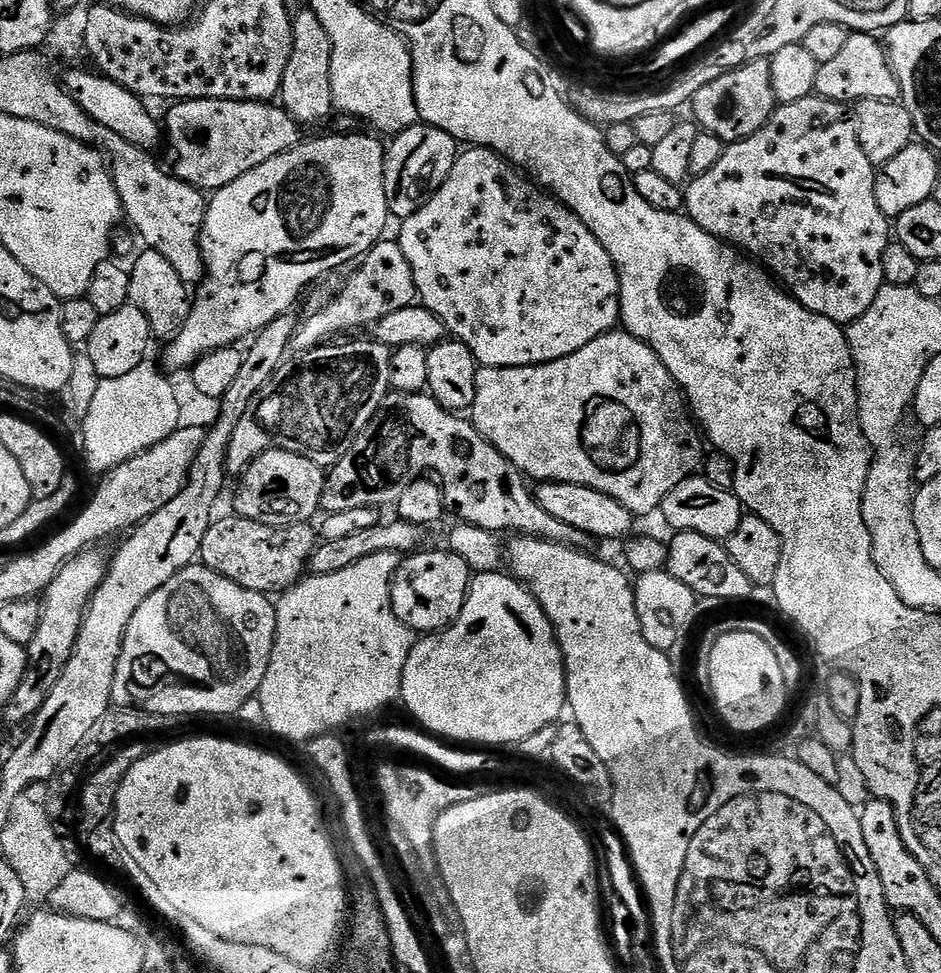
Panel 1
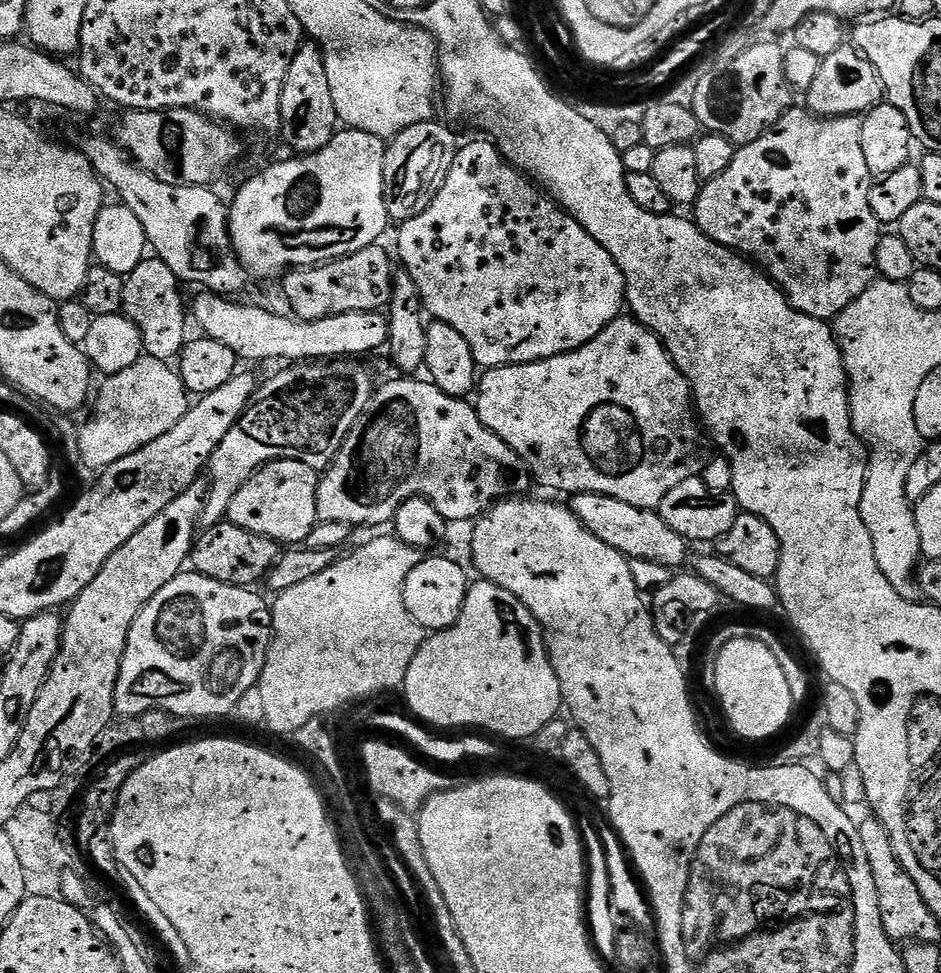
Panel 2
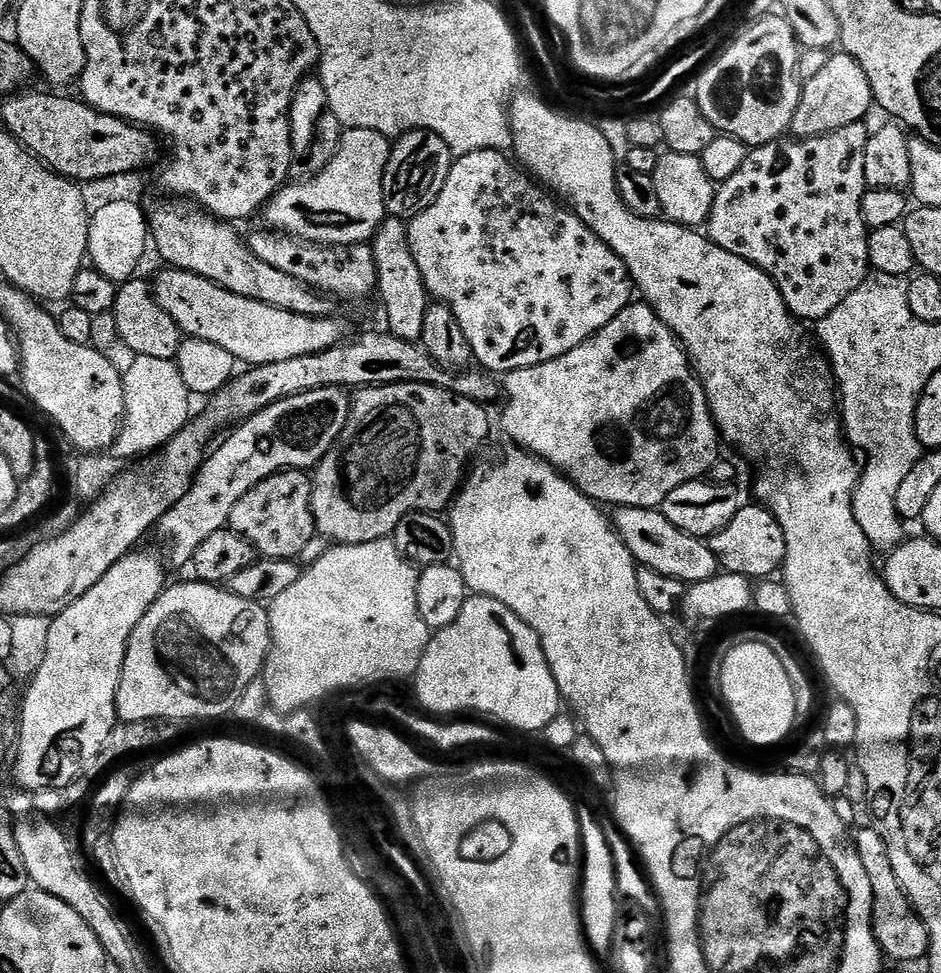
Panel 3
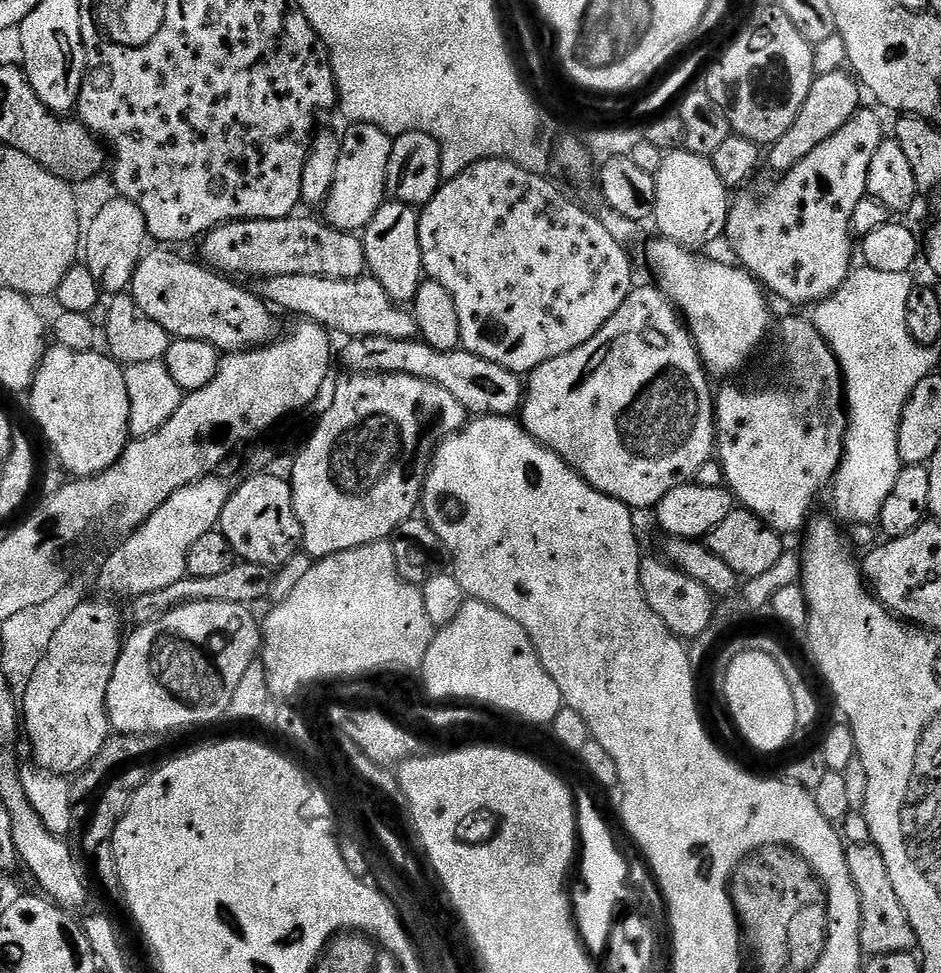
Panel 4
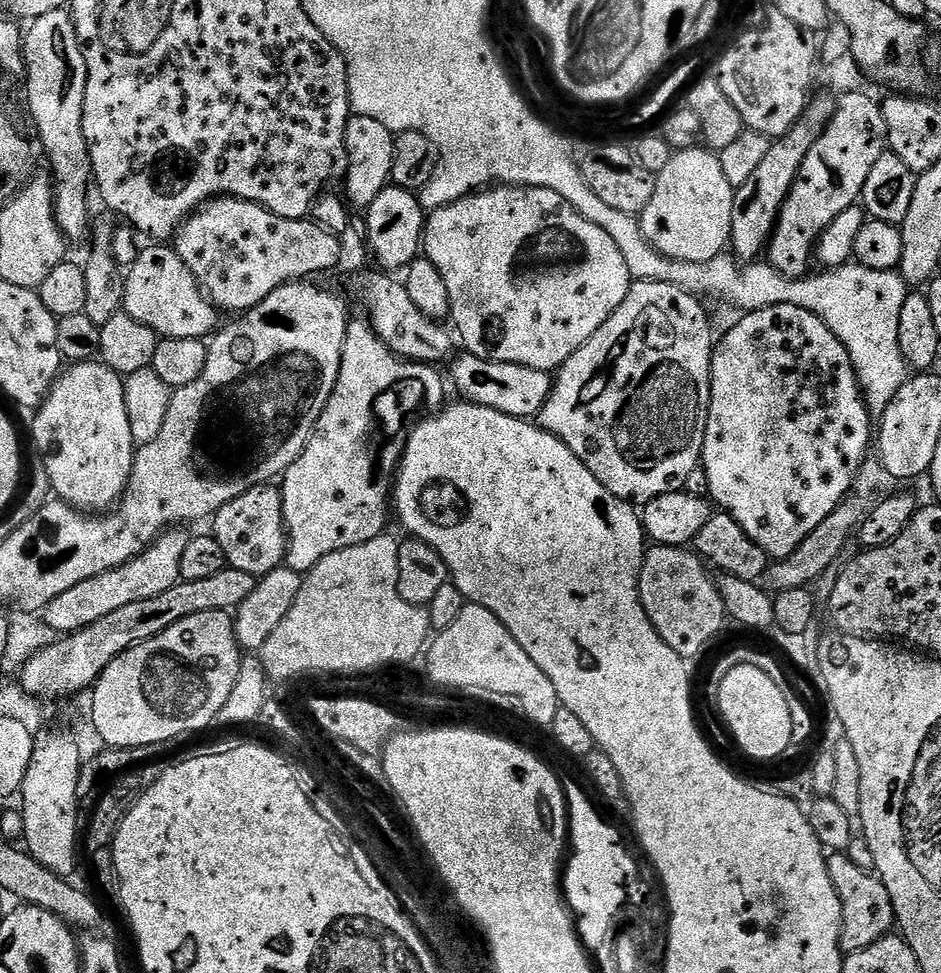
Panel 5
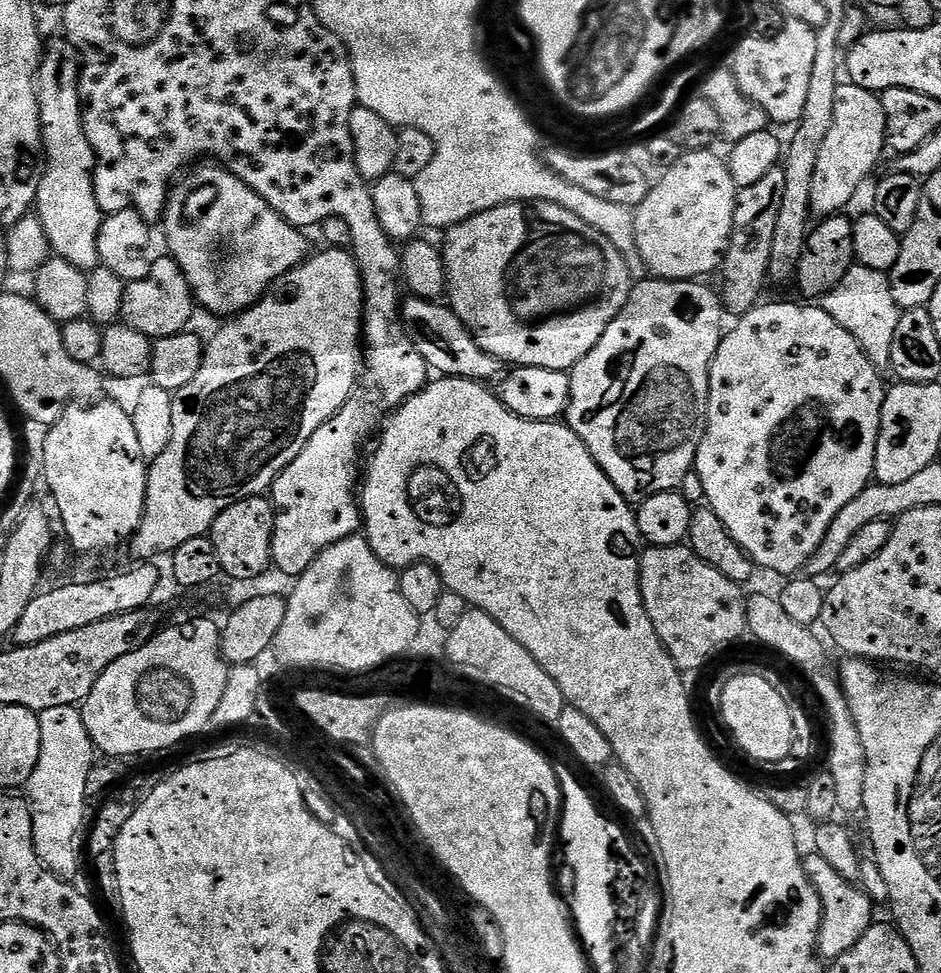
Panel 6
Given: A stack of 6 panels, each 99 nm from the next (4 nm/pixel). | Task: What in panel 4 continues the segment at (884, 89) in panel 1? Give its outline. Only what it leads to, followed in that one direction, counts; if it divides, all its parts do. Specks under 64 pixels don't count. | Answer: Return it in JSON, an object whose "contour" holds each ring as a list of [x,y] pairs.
{"contour":[[[847,71],[817,76],[810,86],[810,94],[806,94],[806,102],[802,102],[802,110],[798,110],[798,118],[794,118],[794,126],[790,126],[790,130],[786,130],[786,134],[767,149],[767,167],[769,164],[776,174],[789,172],[795,164],[802,162],[802,158],[806,158],[806,154],[810,154],[810,150],[814,150],[814,146],[826,142],[830,134],[838,134],[838,130],[842,130],[842,126],[846,126],[846,122],[860,111],[860,92],[862,88],[855,75]]]}

